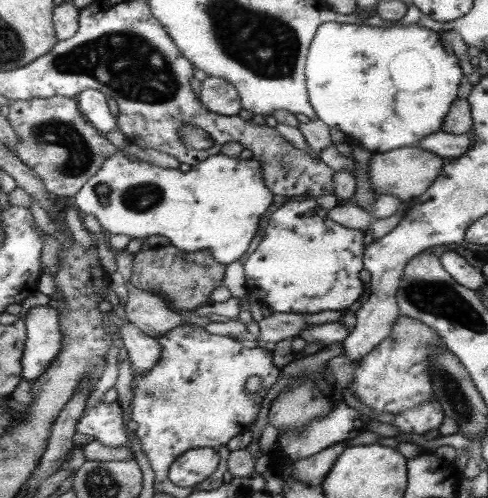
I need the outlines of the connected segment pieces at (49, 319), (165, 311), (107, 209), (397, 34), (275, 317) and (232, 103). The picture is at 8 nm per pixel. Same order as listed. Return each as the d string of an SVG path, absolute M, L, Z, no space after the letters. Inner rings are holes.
M34 306L27 312L27 348L24 356L25 378L35 384L42 379L63 352L62 316L60 308Z
M130 284L128 289L130 292L126 304L128 320L144 332L160 338L180 326L188 326L188 319L170 308L160 294L146 292L134 284Z
M123 150L107 160L102 170L86 184L82 191L74 197L76 204L90 216L96 216L104 230L114 235L128 235L132 238L147 238L149 236L166 236L171 244L188 252L200 250L212 251L212 256L222 264L230 264L248 250L261 217L267 215L274 207L274 193L266 187L262 176L262 163L251 157L231 157L220 152L209 156L202 163L196 164L190 172L174 168L164 168L144 160L132 161ZM101 187L108 190L110 202L104 205L100 202Z
M325 22L317 28L316 34L311 42L306 58L304 70L306 75L306 86L308 100L318 119L326 123L329 127L338 128L345 135L352 136L358 140L362 146L373 153L383 153L393 148L416 146L425 136L438 132L441 129L444 117L447 116L451 104L458 98L458 86L462 82L464 71L459 65L459 58L452 52L448 53L440 44L438 31L422 28L418 24L408 24L408 26L394 26L394 28L382 28L378 26L368 26L350 23Z
M356 301L349 309L336 312L324 310L314 314L274 311L271 316L264 317L258 323L260 336L257 341L278 343L291 337L295 338L312 326L342 321L347 312L356 313L362 307L361 305L360 301Z
M203 75L201 83L200 100L203 100L206 109L222 116L234 116L242 110L235 85L220 77L209 75Z

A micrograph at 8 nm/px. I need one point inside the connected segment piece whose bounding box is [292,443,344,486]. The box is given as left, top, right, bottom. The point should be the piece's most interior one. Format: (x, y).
(312, 470)

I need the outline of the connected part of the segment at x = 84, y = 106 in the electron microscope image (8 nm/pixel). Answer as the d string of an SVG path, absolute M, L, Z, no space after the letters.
M88 88L76 97L80 103L83 114L99 128L100 133L110 134L120 130L119 116L114 116L108 104L109 96L100 90Z

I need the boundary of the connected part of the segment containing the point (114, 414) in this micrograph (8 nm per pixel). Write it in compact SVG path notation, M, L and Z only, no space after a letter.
M100 402L86 411L79 422L78 432L94 436L94 440L104 442L113 448L130 448L130 438L126 432L124 409L120 402Z

